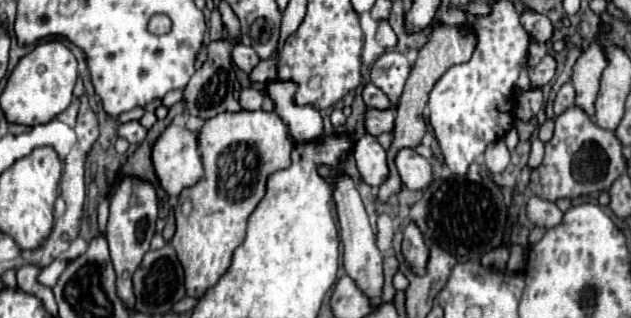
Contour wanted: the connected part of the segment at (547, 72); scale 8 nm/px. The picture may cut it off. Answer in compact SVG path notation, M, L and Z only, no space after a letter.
M547 54L537 66L529 68L529 78L531 78L531 82L533 82L535 86L541 88L541 86L545 86L547 82L553 80L555 70L557 70L557 62L555 62L555 58L553 58L551 54Z

